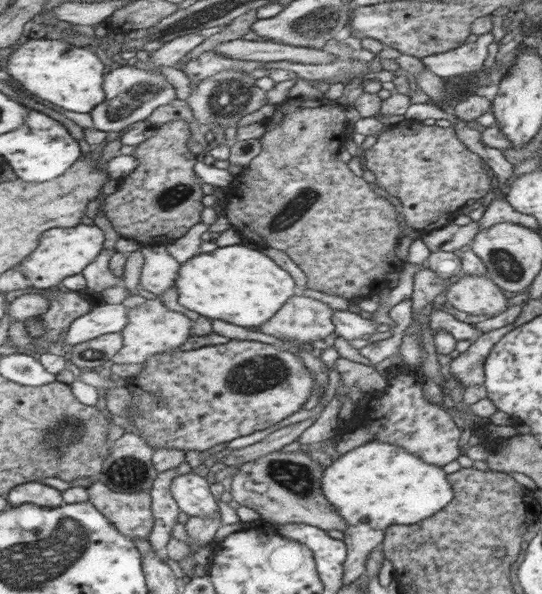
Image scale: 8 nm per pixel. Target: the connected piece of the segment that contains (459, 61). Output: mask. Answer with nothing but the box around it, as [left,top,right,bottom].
[420,33,493,80]

